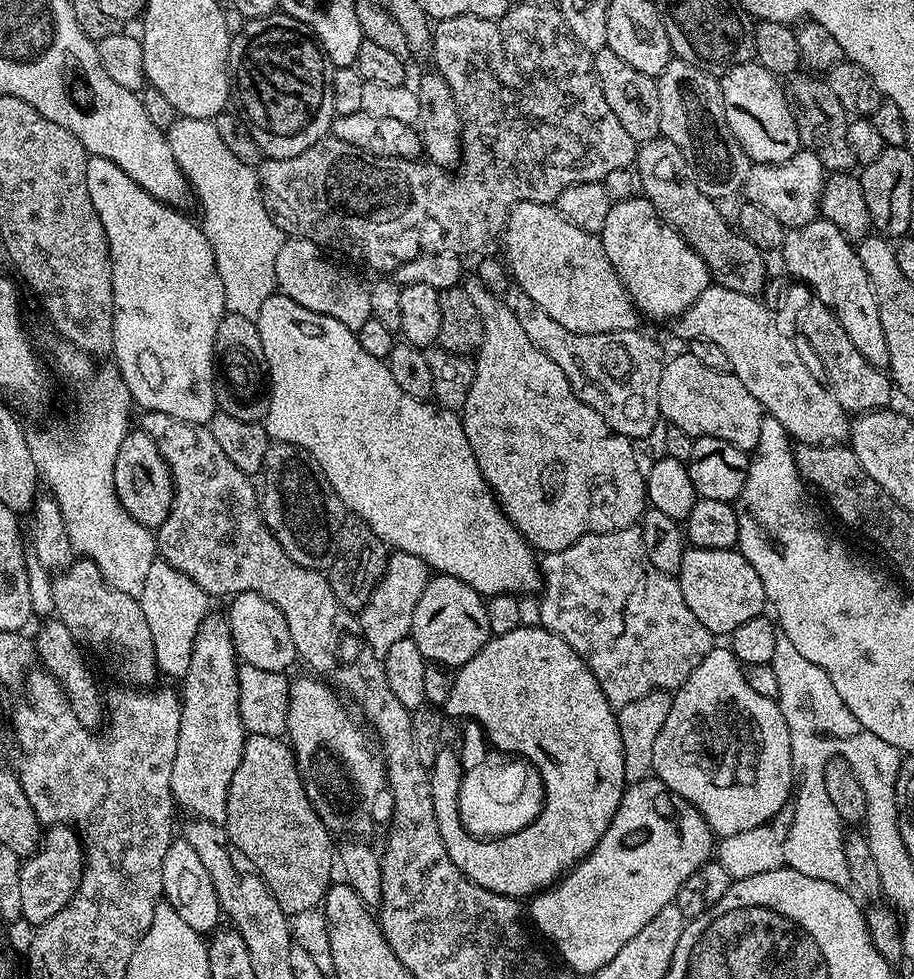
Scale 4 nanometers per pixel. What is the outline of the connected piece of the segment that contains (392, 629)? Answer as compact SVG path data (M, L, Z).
M393 551L384 567L382 578L370 594L366 606L358 613L358 632L364 635L367 651L373 652L377 658L382 658L394 646L394 642L409 639L414 610L418 607L418 598L422 598L422 590L426 590L430 579L428 563L414 554Z

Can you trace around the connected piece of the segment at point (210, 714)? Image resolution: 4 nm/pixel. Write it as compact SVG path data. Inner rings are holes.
M208 614L197 630L197 638L190 655L190 666L182 679L182 705L180 708L180 733L178 734L178 754L174 754L174 770L170 778L172 799L197 820L209 820L212 824L223 825L227 821L227 792L230 782L242 762L246 733L238 708L238 678L240 668L236 646L232 641L230 626L223 615Z

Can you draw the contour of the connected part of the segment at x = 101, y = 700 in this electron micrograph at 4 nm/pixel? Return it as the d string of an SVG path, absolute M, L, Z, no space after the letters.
M48 618L41 624L44 625L34 632L39 663L64 687L66 698L80 725L83 728L99 729L106 720L106 700L102 692L100 696L100 684L96 681L91 666L84 661L84 656L80 653L81 645L70 634L70 630L66 630L66 626L61 620Z

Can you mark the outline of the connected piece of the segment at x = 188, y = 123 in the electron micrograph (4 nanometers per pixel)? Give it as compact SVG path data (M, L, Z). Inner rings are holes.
M177 119L175 126L167 129L166 139L188 179L191 195L200 203L198 220L214 250L224 287L224 311L255 320L266 306L266 298L277 295L274 262L278 262L278 250L286 239L262 202L257 173L253 165L238 162L226 150L212 120Z

